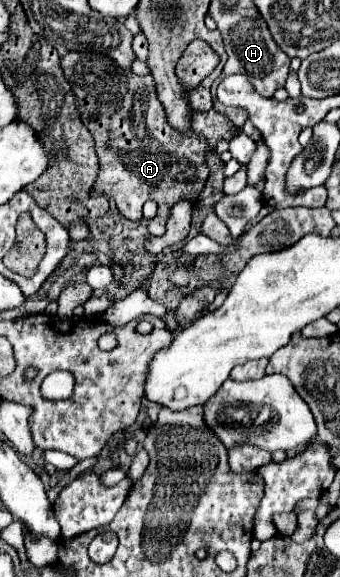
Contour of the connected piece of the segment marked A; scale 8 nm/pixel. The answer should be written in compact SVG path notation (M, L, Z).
M70 51L60 59L62 71L66 79L72 85L74 97L76 97L76 109L82 117L82 123L88 127L96 141L96 155L98 155L98 177L92 185L92 191L98 191L110 199L114 199L116 209L122 217L128 221L140 221L142 217L142 205L148 199L154 199L158 203L158 215L150 221L150 235L164 235L166 233L166 221L170 219L170 209L178 201L190 201L192 205L198 205L200 193L206 185L206 179L210 175L210 169L206 165L206 153L216 153L218 141L230 141L230 129L234 123L214 109L206 113L194 113L194 133L178 133L168 121L166 111L162 109L158 97L156 97L156 85L150 75L136 75L130 69L122 69L116 65L114 59L100 53L78 53Z

